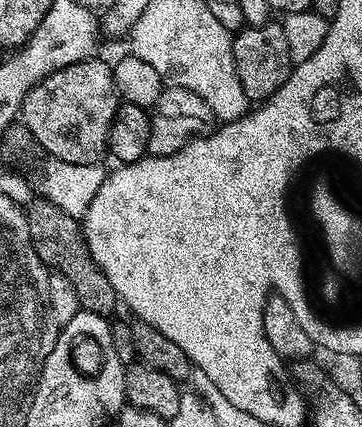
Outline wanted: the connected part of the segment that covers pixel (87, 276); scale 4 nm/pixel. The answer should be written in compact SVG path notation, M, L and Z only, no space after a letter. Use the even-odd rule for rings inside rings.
M41 198L32 199L25 205L24 211L36 254L40 254L47 268L68 278L76 290L81 311L109 317L110 311L116 306L119 307L120 301L112 282L108 282L108 278L92 258L86 245L86 235L82 233L81 223L75 217L64 214L60 206L52 206L52 202Z

